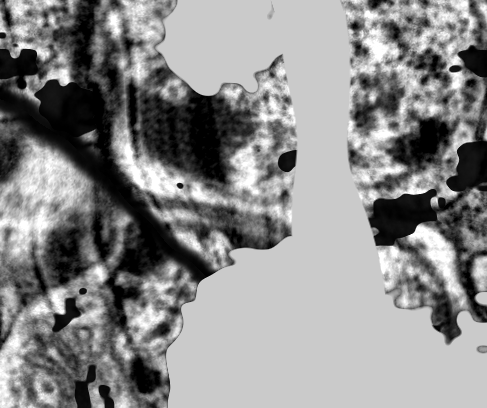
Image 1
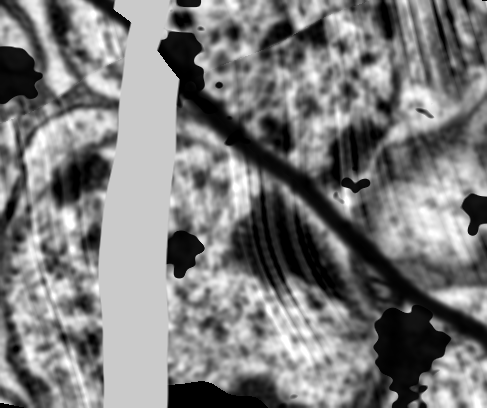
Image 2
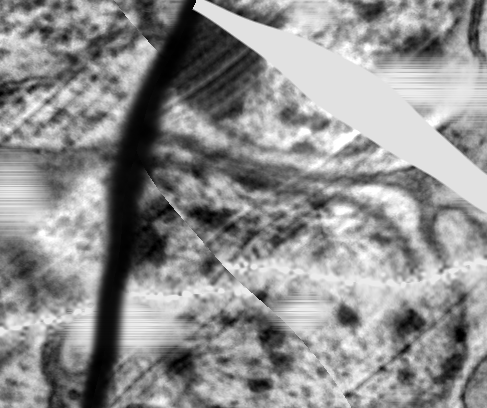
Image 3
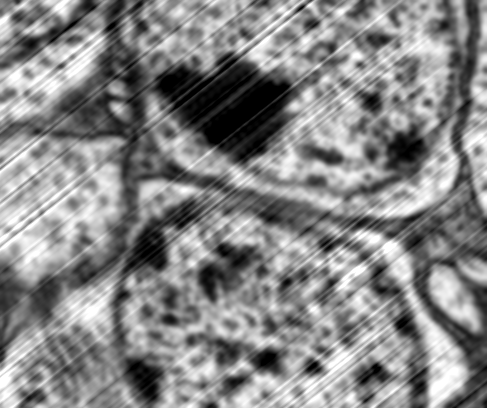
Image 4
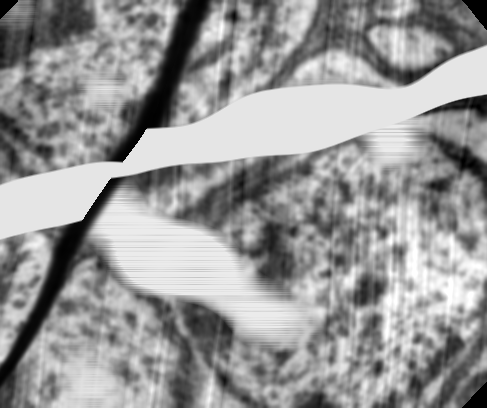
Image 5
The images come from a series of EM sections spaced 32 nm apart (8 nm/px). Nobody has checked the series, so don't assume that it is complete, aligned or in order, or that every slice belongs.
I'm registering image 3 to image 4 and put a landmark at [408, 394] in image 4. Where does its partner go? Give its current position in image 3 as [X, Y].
[445, 344]

